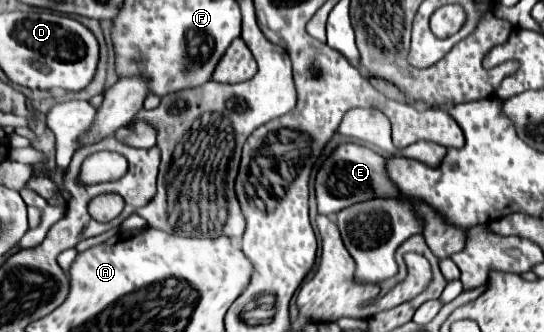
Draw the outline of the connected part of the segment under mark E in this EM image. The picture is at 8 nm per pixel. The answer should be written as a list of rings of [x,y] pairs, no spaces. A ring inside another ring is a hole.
[[[345,142],[339,144],[319,166],[317,174],[315,174],[315,198],[317,198],[317,208],[319,214],[333,214],[333,212],[341,212],[343,208],[349,208],[357,202],[365,202],[371,200],[373,196],[395,196],[397,188],[395,184],[387,178],[385,168],[383,168],[383,156],[379,156],[377,152],[353,144],[353,142]]]

